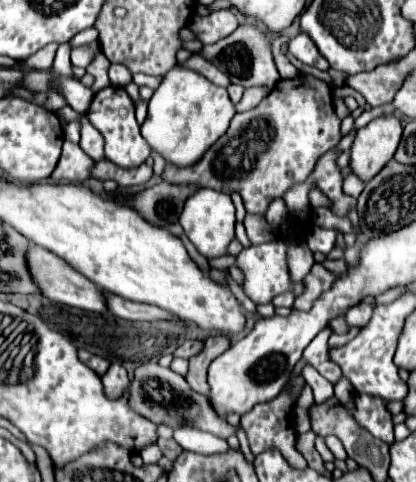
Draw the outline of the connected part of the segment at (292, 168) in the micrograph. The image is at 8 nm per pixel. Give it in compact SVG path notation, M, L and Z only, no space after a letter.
M298 72L294 78L280 78L276 88L256 108L236 112L228 132L198 164L188 168L166 164L164 180L172 184L198 184L224 194L240 192L246 212L264 216L270 202L282 198L292 184L304 182L318 158L338 142L340 118L334 112L332 88L312 74Z

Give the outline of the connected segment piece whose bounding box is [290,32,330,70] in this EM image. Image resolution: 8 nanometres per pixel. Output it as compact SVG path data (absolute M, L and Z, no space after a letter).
M304 32L290 40L290 54L294 54L298 60L302 60L308 66L314 66L320 70L330 68L330 64L324 60L324 56L320 56L320 50L316 48L316 44Z

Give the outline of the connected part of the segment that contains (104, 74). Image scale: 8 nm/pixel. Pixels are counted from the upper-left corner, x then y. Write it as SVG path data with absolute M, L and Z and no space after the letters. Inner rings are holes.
M98 54L96 60L86 68L86 72L96 78L96 82L92 84L92 90L94 90L94 92L98 92L98 90L110 86L110 80L108 80L108 66L110 66L108 58L106 58L104 54Z

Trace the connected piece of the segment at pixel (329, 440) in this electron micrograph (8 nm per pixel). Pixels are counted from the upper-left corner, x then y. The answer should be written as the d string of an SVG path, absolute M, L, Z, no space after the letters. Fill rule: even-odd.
M326 436L325 443L337 459L346 460L348 458L347 452L342 442L336 436Z

